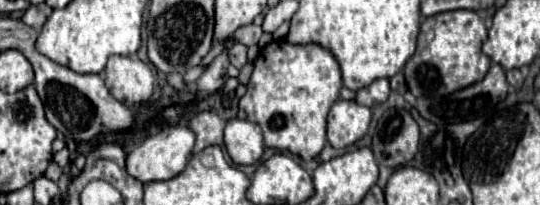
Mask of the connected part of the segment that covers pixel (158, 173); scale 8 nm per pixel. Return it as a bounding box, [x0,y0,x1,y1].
[127,125,195,183]

